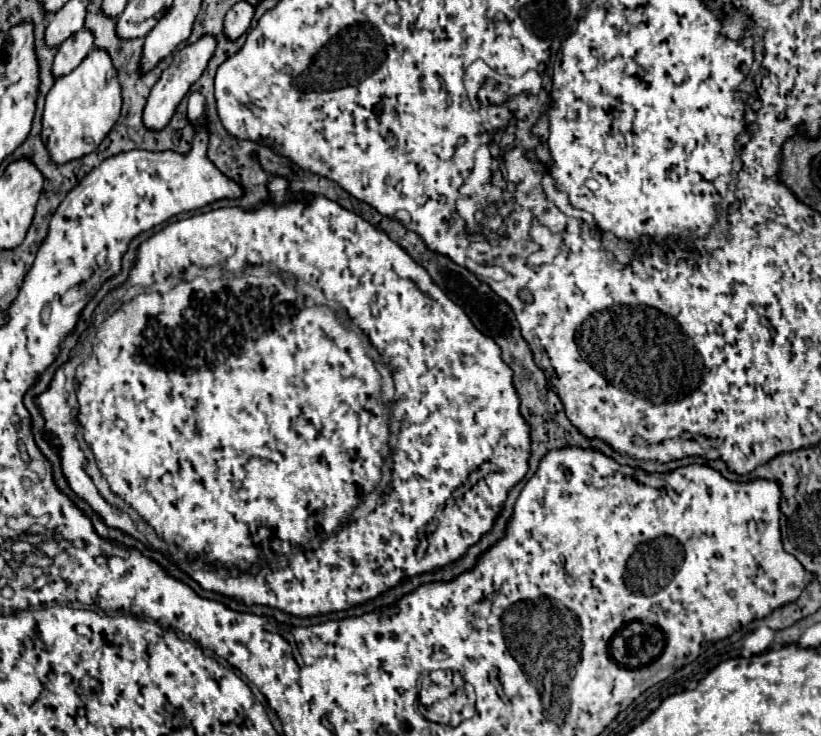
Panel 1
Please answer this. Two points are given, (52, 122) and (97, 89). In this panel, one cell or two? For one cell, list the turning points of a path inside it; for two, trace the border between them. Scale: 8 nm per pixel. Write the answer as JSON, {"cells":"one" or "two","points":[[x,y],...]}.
{"cells":"one","points":[[100,104]]}

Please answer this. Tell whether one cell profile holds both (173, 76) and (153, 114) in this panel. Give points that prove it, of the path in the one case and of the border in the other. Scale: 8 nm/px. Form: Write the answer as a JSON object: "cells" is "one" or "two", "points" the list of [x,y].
{"cells":"one","points":[[164,107]]}

